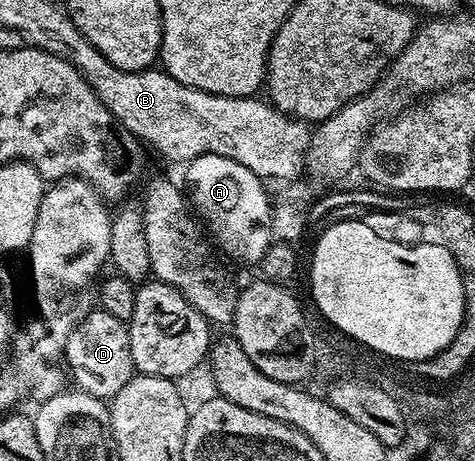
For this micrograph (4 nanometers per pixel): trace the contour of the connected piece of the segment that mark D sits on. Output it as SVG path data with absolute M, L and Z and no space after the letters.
M103 308L94 309L94 313L85 313L71 331L63 361L69 364L69 369L73 372L73 381L77 384L74 386L80 392L102 399L112 399L116 393L123 391L123 387L127 387L127 383L135 375L131 359L129 326Z

